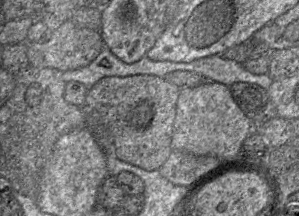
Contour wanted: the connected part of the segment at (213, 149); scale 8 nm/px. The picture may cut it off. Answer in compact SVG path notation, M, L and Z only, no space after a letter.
M204 80L196 87L180 90L173 124L172 150L219 159L233 158L240 153L244 140L253 131L253 121L233 99L230 86Z

